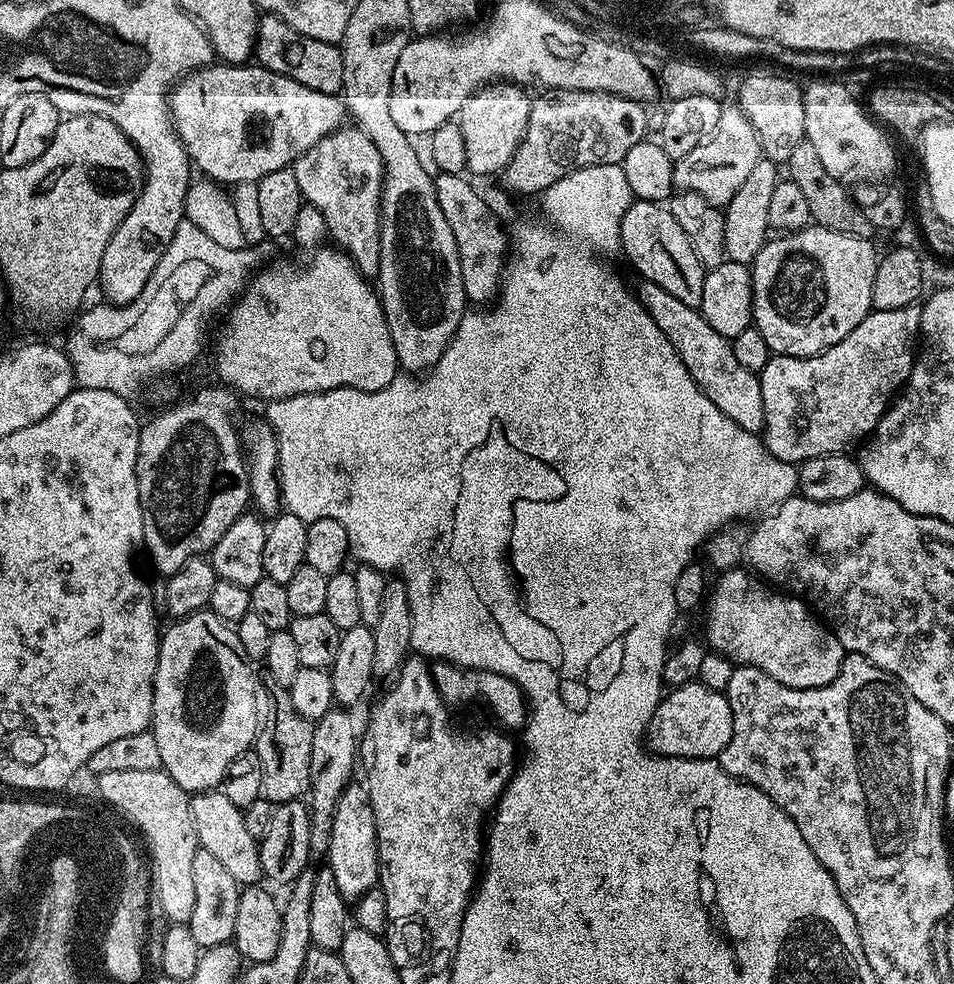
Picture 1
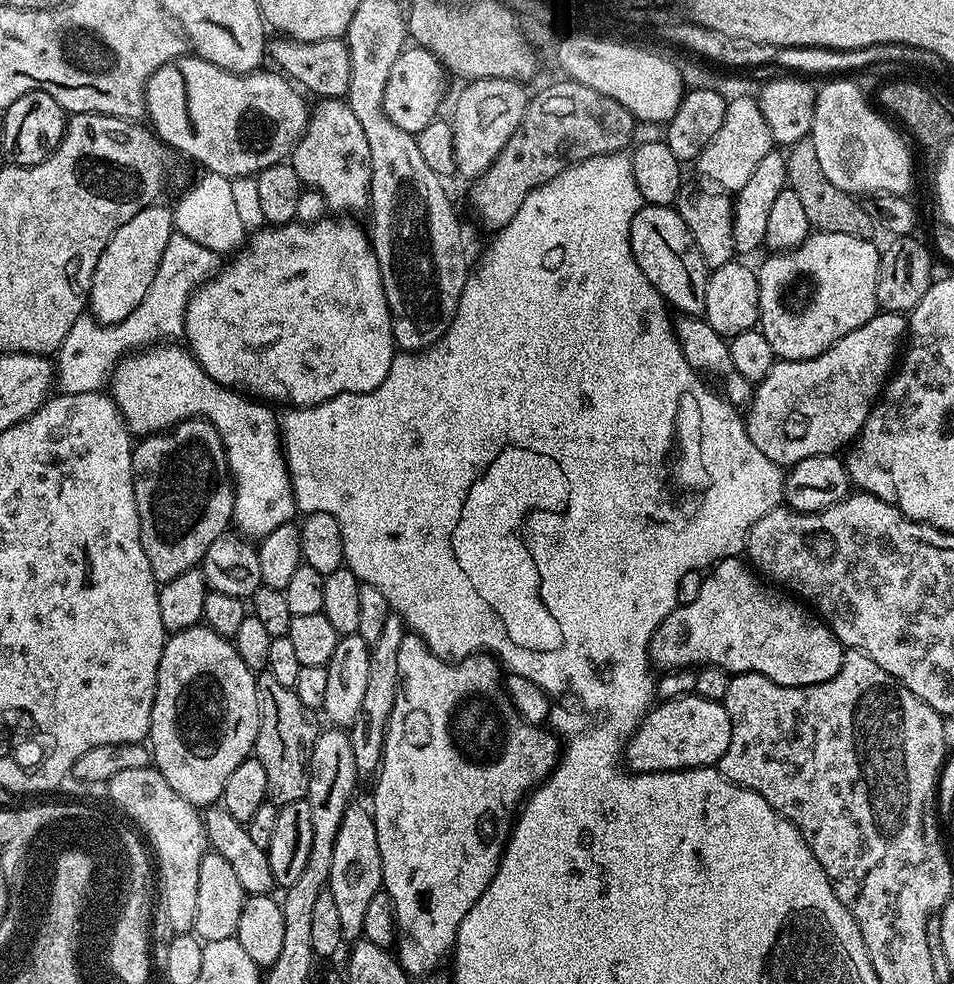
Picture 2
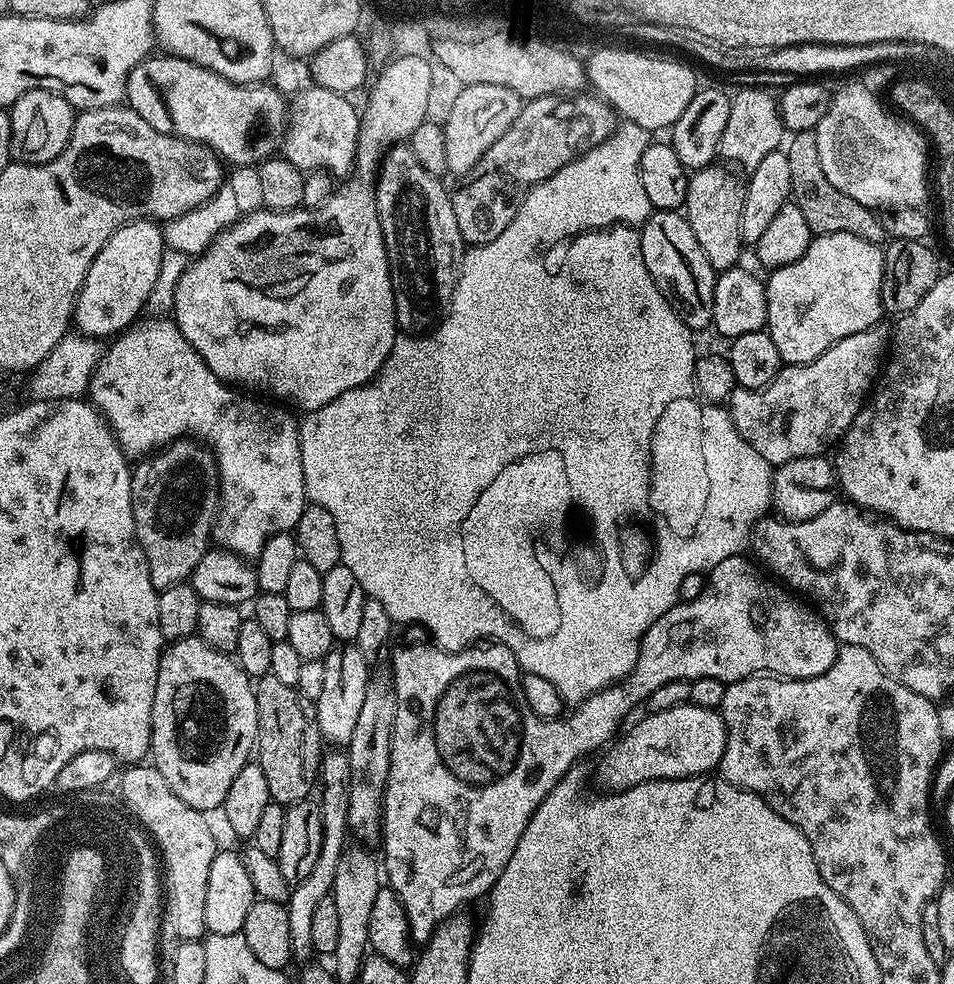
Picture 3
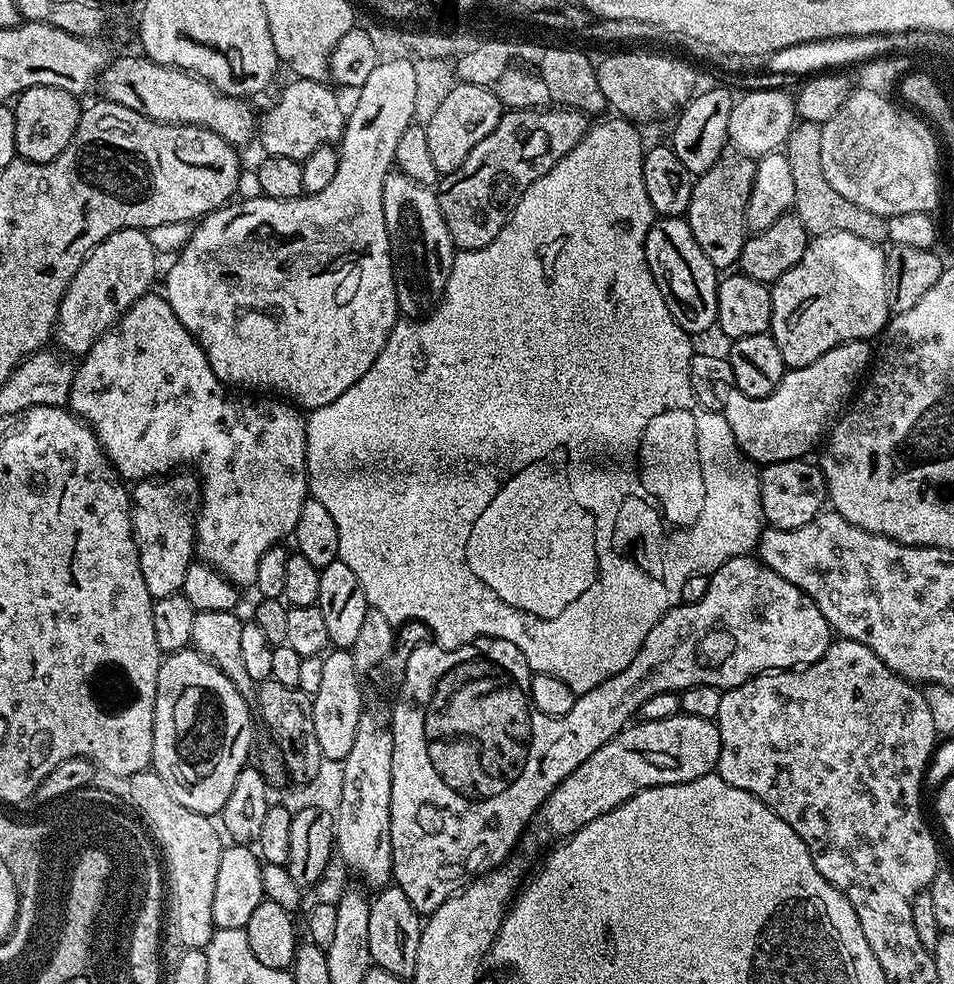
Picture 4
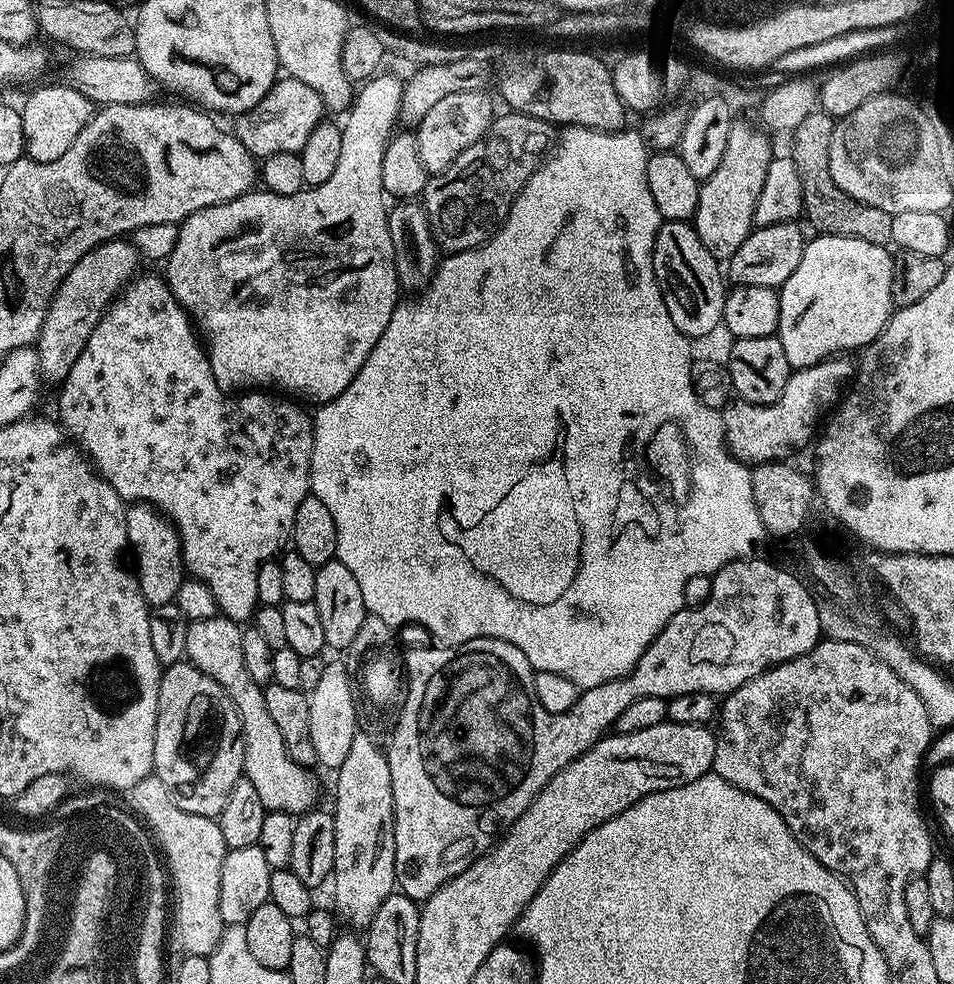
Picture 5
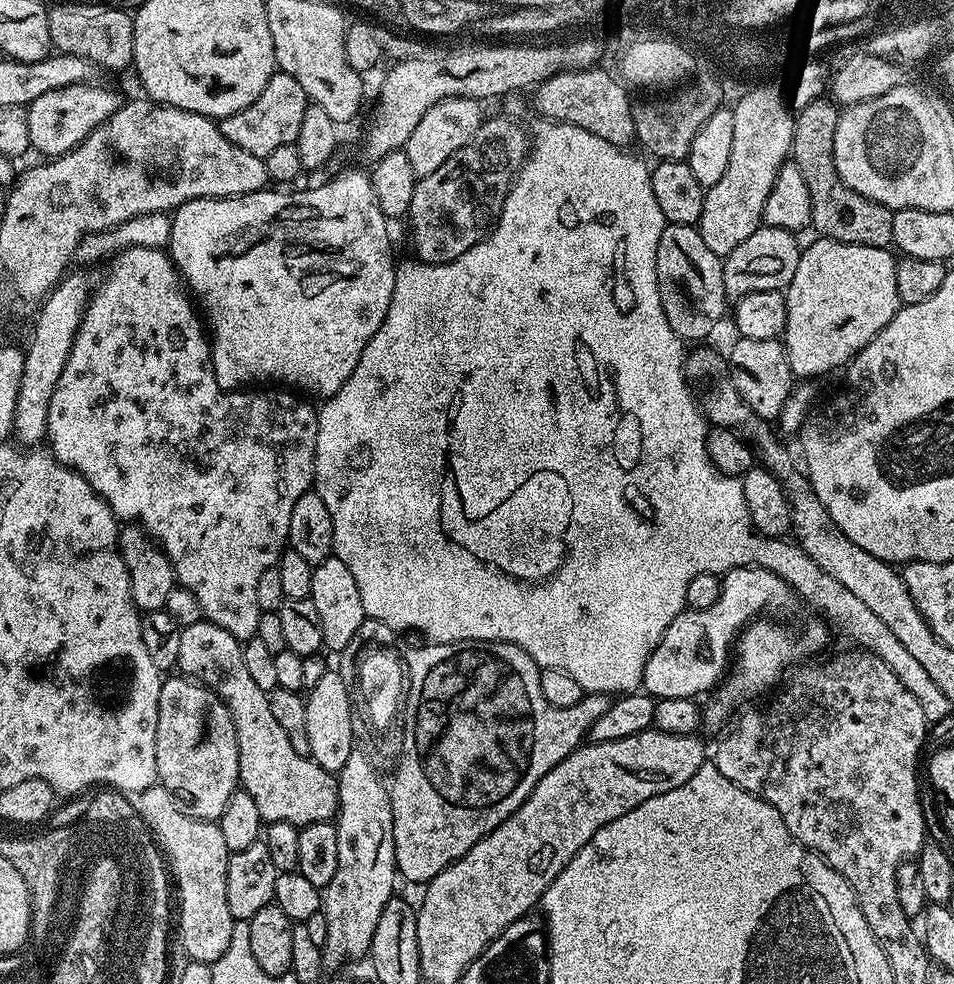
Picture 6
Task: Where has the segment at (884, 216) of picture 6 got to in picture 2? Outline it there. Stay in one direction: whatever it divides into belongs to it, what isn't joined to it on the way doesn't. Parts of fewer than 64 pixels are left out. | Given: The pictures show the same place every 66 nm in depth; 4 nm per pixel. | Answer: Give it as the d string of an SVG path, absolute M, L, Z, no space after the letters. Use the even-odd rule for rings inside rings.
M811 138L800 140L791 145L786 152L786 174L788 175L788 187L798 194L802 206L806 210L806 218L818 232L830 234L850 234L850 238L862 238L872 240L878 225L873 213L868 212L859 204L857 197L850 192L838 190L826 174L822 174L822 166L818 163L818 154L814 151L814 142Z

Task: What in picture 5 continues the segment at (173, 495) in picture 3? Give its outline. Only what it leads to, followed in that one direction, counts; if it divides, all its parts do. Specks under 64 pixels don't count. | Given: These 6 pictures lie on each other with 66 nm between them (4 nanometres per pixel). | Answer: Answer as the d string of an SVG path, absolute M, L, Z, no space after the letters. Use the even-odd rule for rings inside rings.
M136 502L126 511L126 538L131 555L132 552L136 555L134 571L142 598L150 606L173 603L178 586L182 586L186 578L184 556L180 552L180 535L176 532L175 524L151 504Z

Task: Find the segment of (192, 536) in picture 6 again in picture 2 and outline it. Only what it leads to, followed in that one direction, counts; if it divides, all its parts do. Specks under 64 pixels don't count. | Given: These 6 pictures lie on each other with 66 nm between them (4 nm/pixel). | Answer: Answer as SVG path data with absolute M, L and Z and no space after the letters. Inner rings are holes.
M164 342L131 353L116 364L110 377L110 395L128 431L143 438L171 430L181 420L203 418L218 430L228 459L236 497L232 518L239 535L259 542L270 530L289 523L297 515L292 479L284 458L282 424L267 403L249 398L210 378L187 347Z

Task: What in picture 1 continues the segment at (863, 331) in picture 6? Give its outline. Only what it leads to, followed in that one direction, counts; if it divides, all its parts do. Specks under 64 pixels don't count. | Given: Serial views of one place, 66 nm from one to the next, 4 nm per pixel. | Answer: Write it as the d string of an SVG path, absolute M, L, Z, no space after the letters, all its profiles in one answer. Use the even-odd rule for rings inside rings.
M819 226L800 228L797 232L787 234L776 234L765 242L762 250L758 250L755 260L750 265L752 269L752 318L754 327L762 334L762 338L766 338L766 346L772 353L778 356L818 356L830 346L842 342L842 338L846 338L846 334L850 334L850 330L854 330L858 322L868 317L868 313L873 311L872 291L878 259L878 252L875 252L872 246L874 246L872 240L863 240L850 234L838 234L834 230L826 230Z

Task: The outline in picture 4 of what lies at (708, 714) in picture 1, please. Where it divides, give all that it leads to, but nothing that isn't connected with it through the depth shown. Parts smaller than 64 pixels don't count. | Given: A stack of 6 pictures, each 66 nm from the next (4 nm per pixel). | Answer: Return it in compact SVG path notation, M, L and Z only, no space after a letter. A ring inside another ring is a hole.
M679 715L670 718L662 718L658 722L640 720L633 722L619 732L606 746L598 746L578 770L571 774L555 788L546 798L546 802L534 817L534 829L536 836L544 840L547 836L560 836L556 838L567 838L573 836L586 822L594 822L602 814L622 806L634 794L638 794L647 788L654 786L670 786L682 782L694 782L694 778L702 778L715 773L718 754L720 753L720 732L715 723L706 718L694 718L693 716Z

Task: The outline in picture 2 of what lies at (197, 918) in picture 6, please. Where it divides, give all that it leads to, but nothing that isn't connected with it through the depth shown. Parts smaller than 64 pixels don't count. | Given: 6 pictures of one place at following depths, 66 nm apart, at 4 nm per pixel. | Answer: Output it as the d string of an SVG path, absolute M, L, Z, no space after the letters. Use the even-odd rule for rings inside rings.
M154 766L122 770L107 780L107 788L107 799L143 833L154 853L154 868L158 873L158 908L164 911L165 922L173 928L173 933L191 933L194 914L198 914L198 866L202 866L202 858L210 851L201 809L186 802L186 798L182 798L182 794L178 794L178 790L174 790L174 786L170 786Z

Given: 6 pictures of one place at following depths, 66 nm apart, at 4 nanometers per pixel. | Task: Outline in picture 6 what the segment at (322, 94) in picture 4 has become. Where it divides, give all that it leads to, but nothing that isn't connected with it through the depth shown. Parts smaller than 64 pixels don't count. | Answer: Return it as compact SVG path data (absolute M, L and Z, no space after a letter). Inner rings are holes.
M275 71L266 82L266 90L250 102L238 114L230 114L219 121L222 134L234 142L234 146L242 146L242 150L248 151L255 156L266 157L278 146L296 143L298 129L302 126L302 116L306 114L310 101L307 94L290 78L290 74Z

